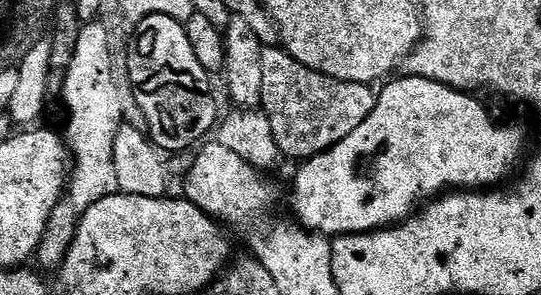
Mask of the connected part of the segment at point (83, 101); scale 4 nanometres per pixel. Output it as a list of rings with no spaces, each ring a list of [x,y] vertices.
[[[91,21],[82,27],[77,39],[76,55],[65,76],[62,101],[67,101],[71,119],[67,122],[66,141],[73,155],[73,169],[69,184],[75,187],[82,201],[93,203],[105,200],[105,196],[120,193],[117,172],[113,164],[113,140],[125,124],[121,105],[113,84],[112,65],[109,60],[108,37],[99,21]]]

